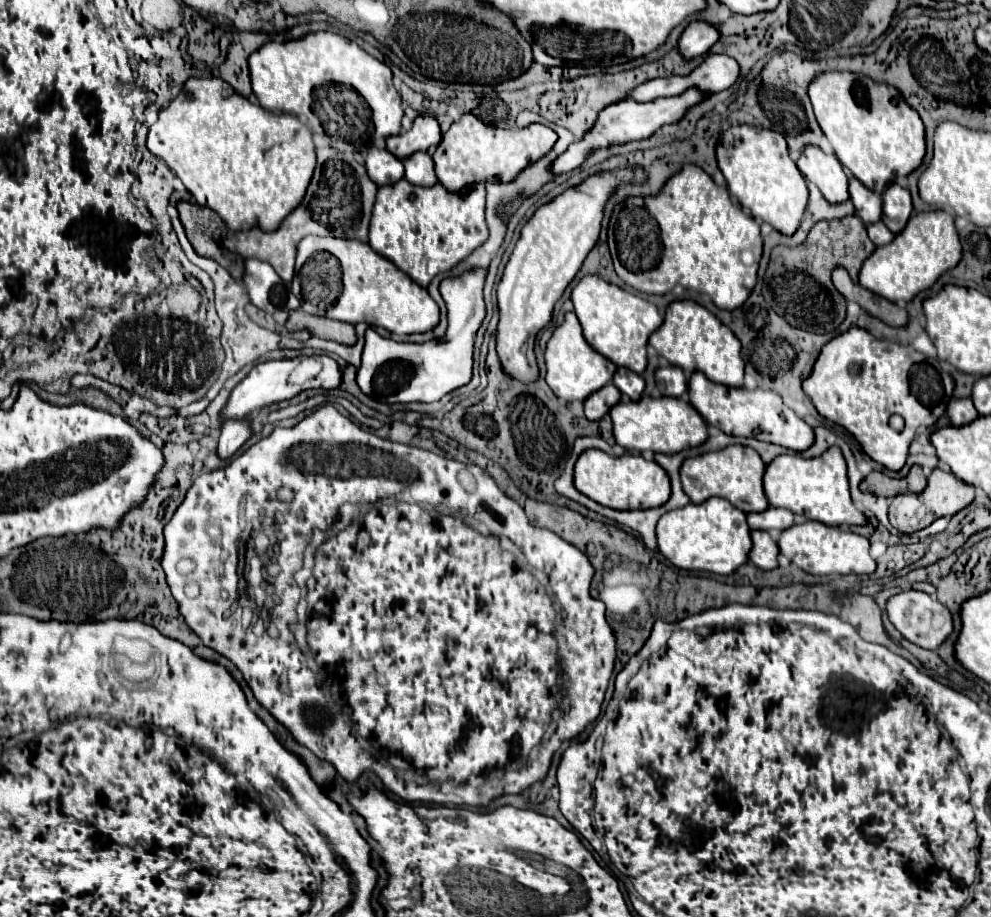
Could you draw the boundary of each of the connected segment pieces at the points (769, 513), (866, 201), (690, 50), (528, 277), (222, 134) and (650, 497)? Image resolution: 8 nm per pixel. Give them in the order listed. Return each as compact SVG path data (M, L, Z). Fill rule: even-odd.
M768 507L766 511L760 511L760 513L748 513L750 529L762 529L762 531L768 531L768 533L780 533L786 527L790 527L792 523L794 523L794 513L790 513L788 509Z
M856 177L850 179L850 201L856 207L856 215L864 221L864 223L874 223L880 221L882 215L882 199L872 193L870 189L866 189Z
M692 21L686 27L678 47L686 59L692 59L706 55L712 49L712 45L718 41L720 41L720 31L716 25L710 25L706 21Z
M616 169L612 173L594 175L594 177L586 179L584 183L580 183L578 187L564 191L552 203L542 205L532 215L532 219L524 225L520 241L516 243L516 249L514 249L506 269L504 269L504 277L502 277L500 285L498 285L500 323L498 323L498 333L496 333L496 351L498 351L502 367L512 377L518 377L520 381L536 381L538 365L536 365L536 357L532 351L534 349L534 337L550 321L554 303L560 299L566 285L576 277L576 273L580 271L580 265L586 259L588 251L598 241L604 205L606 205L610 193L624 181L644 181L644 171L642 169Z
M190 77L182 91L178 93L178 97L174 97L168 107L158 115L158 121L150 127L148 133L148 149L150 153L154 153L156 157L164 159L166 165L180 177L180 181L184 183L184 187L194 195L194 199L200 205L206 205L210 209L214 209L232 231L242 231L242 229L250 229L254 225L260 225L260 229L274 229L280 225L280 221L298 205L298 201L302 201L304 193L306 193L306 185L310 183L310 177L314 173L314 165L316 165L316 153L314 153L314 143L312 143L312 133L308 125L302 125L294 115L288 113L280 113L278 111L268 111L264 109L257 99L257 105L252 105L246 97L238 95L230 85L226 85L226 81L222 79L208 79L208 77Z
M588 449L584 451L576 465L574 465L574 487L594 499L596 503L604 507L614 507L614 509L650 509L650 507L660 507L662 503L668 501L670 497L670 479L666 471L656 463L656 461L646 461L640 455L622 455L622 457L612 457L600 449Z

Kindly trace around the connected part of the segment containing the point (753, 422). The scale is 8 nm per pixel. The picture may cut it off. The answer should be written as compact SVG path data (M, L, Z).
M696 371L688 381L688 399L708 425L722 429L728 435L754 437L758 441L776 443L794 451L804 451L814 443L812 427L806 425L790 407L784 407L780 395L774 391L748 391L746 387L726 387L710 381L706 375Z

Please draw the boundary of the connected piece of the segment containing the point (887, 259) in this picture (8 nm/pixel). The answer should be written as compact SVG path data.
M924 211L910 217L906 227L894 237L892 243L876 247L860 269L860 285L886 297L894 303L910 301L916 293L934 285L934 281L948 269L956 267L962 259L962 245L954 227L954 217L944 211Z

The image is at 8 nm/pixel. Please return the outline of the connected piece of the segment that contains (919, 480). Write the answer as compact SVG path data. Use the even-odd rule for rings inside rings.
M916 470L909 472L905 480L908 486L907 490L913 493L921 493L927 485L927 478L923 471L919 472Z

